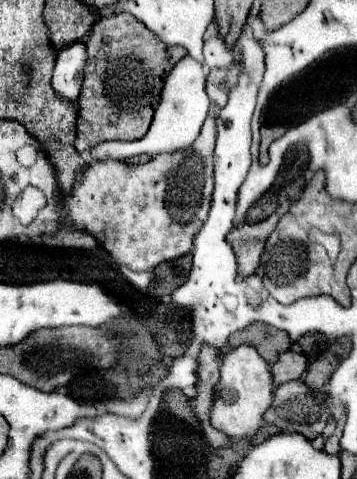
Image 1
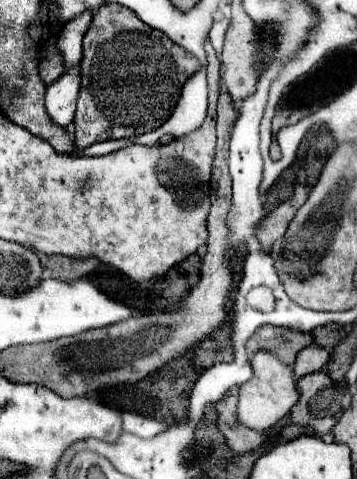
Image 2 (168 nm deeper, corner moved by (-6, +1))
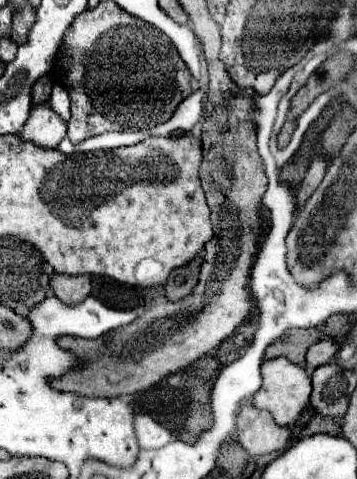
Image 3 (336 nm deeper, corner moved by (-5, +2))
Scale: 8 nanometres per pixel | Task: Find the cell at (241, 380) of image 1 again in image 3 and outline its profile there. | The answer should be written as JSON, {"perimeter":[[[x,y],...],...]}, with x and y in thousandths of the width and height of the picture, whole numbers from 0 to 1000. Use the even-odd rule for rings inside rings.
{"perimeter":[[[776,745],[776,749],[759,749],[759,754],[737,758],[737,808],[731,808],[731,816],[720,816],[720,825],[709,829],[703,841],[714,850],[731,850],[731,854],[754,858],[776,883],[815,887],[838,875],[838,866],[866,846],[871,812],[877,812],[871,808],[871,787],[866,787],[854,766],[826,762],[798,745]]]}

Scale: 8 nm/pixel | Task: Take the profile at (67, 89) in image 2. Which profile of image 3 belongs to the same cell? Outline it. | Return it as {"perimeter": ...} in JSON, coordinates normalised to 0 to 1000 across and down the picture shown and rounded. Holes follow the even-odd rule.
{"perimeter":[[[120,215],[115,223],[87,228],[81,248],[59,265],[48,286],[115,311],[160,311],[160,303],[182,286],[182,273],[188,261],[171,257],[171,248],[160,248],[160,240],[148,240],[148,232],[137,232],[137,223],[126,223]]]}

